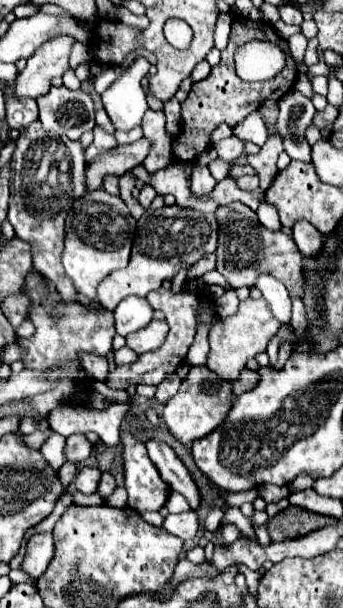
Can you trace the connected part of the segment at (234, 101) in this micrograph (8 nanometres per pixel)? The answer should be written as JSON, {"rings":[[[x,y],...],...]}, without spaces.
{"rings":[[[239,19],[233,23],[233,31],[229,37],[229,45],[225,51],[221,51],[221,63],[217,67],[211,69],[211,75],[199,83],[193,83],[191,93],[187,97],[187,101],[181,105],[181,117],[183,117],[183,127],[181,127],[181,135],[177,139],[173,139],[173,157],[181,159],[181,161],[193,161],[197,159],[197,155],[201,151],[207,149],[209,145],[209,135],[211,131],[221,125],[221,123],[229,123],[229,125],[237,125],[241,123],[251,111],[259,109],[263,101],[273,99],[279,101],[281,97],[285,97],[291,91],[291,79],[283,77],[283,73],[279,73],[277,77],[273,77],[271,81],[263,81],[263,83],[247,83],[243,81],[237,73],[235,73],[235,65],[233,65],[233,55],[235,51],[247,43],[247,41],[273,41],[273,43],[281,43],[283,39],[275,33],[273,25],[255,25],[249,19]]]}

